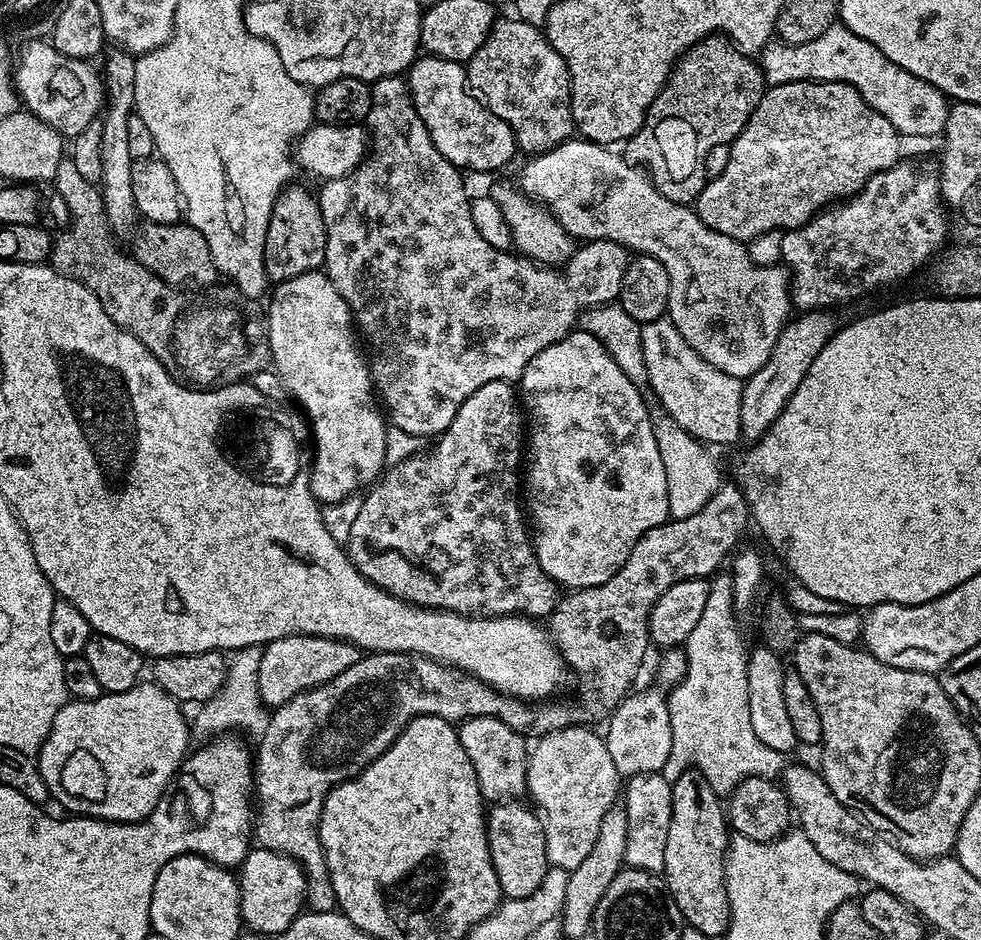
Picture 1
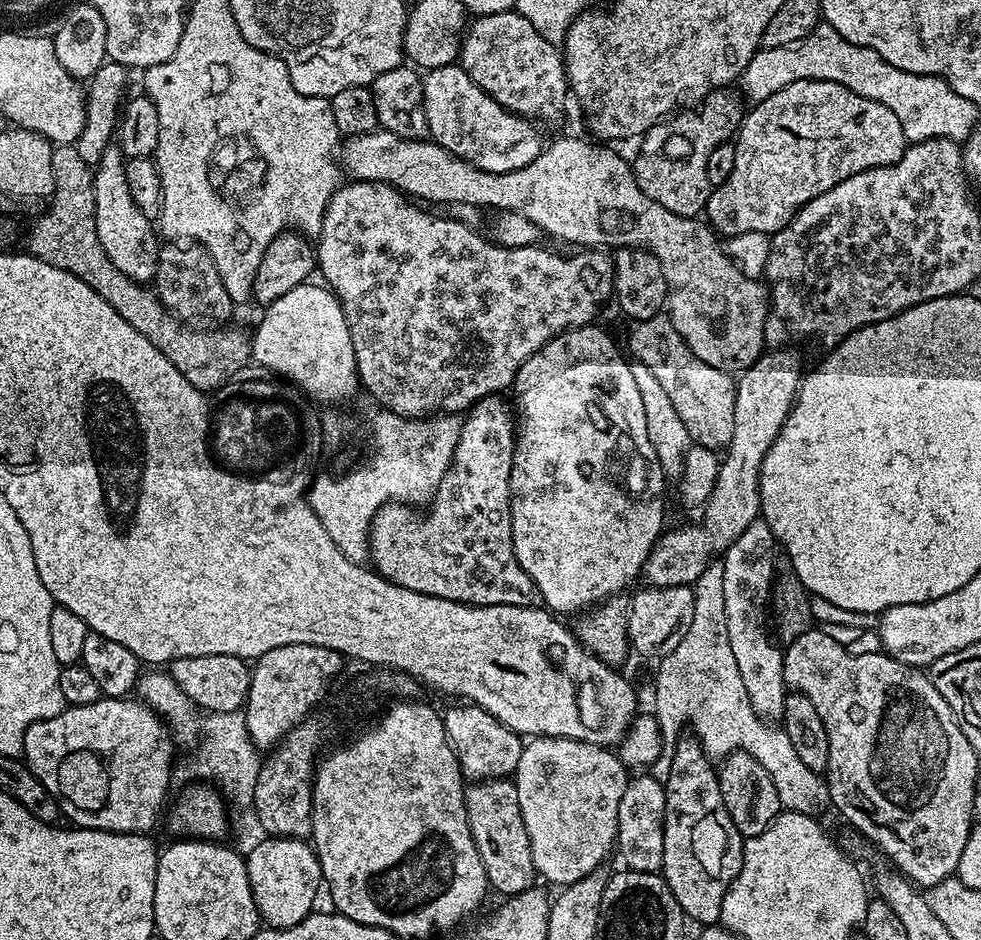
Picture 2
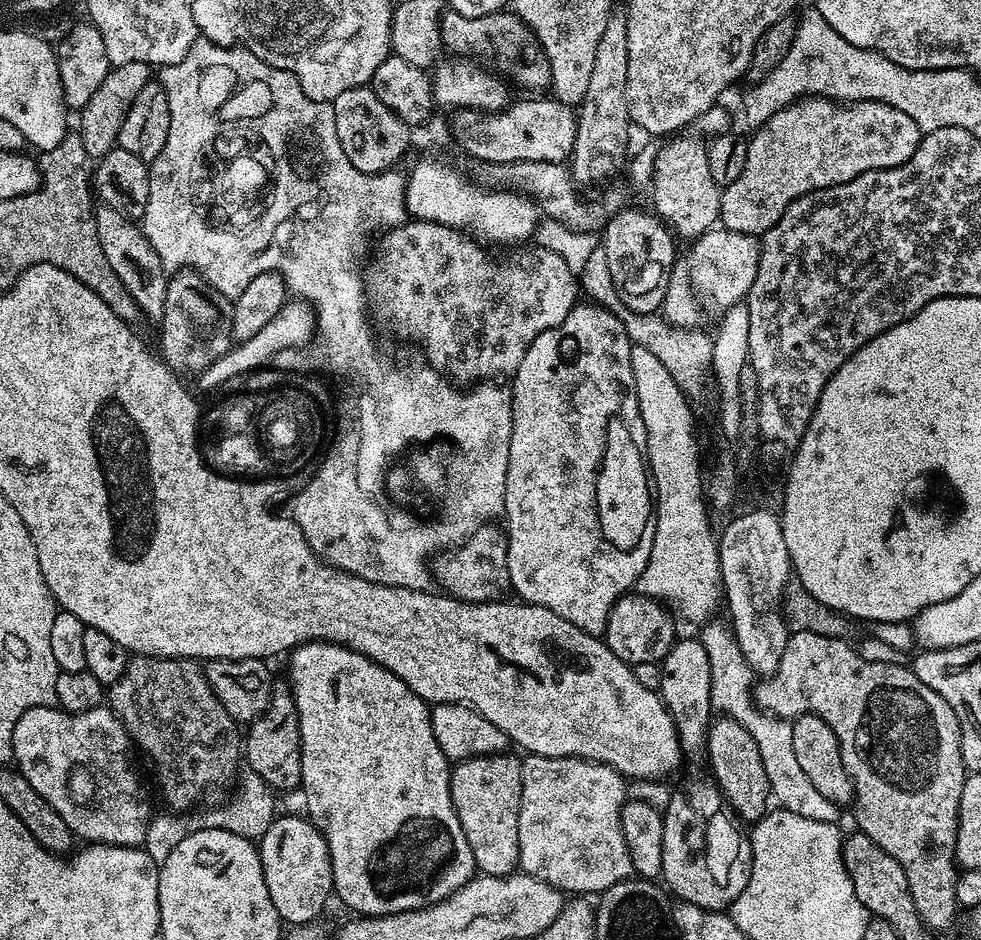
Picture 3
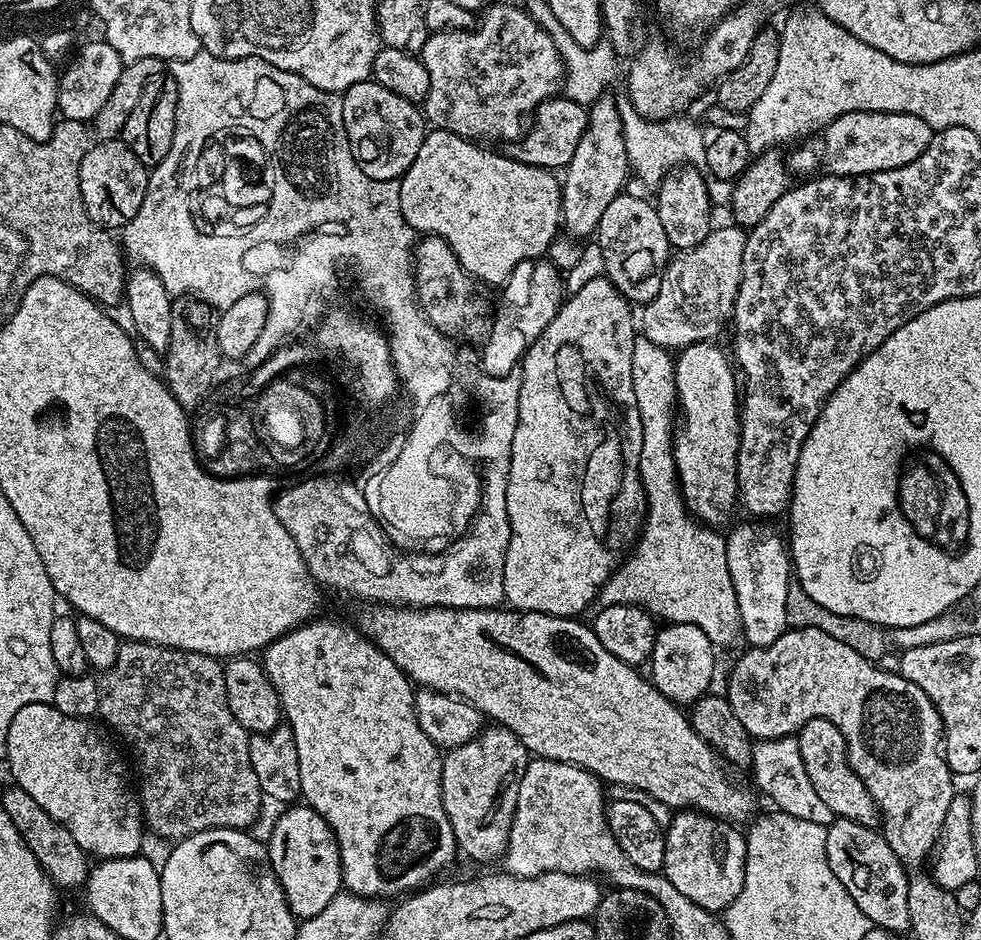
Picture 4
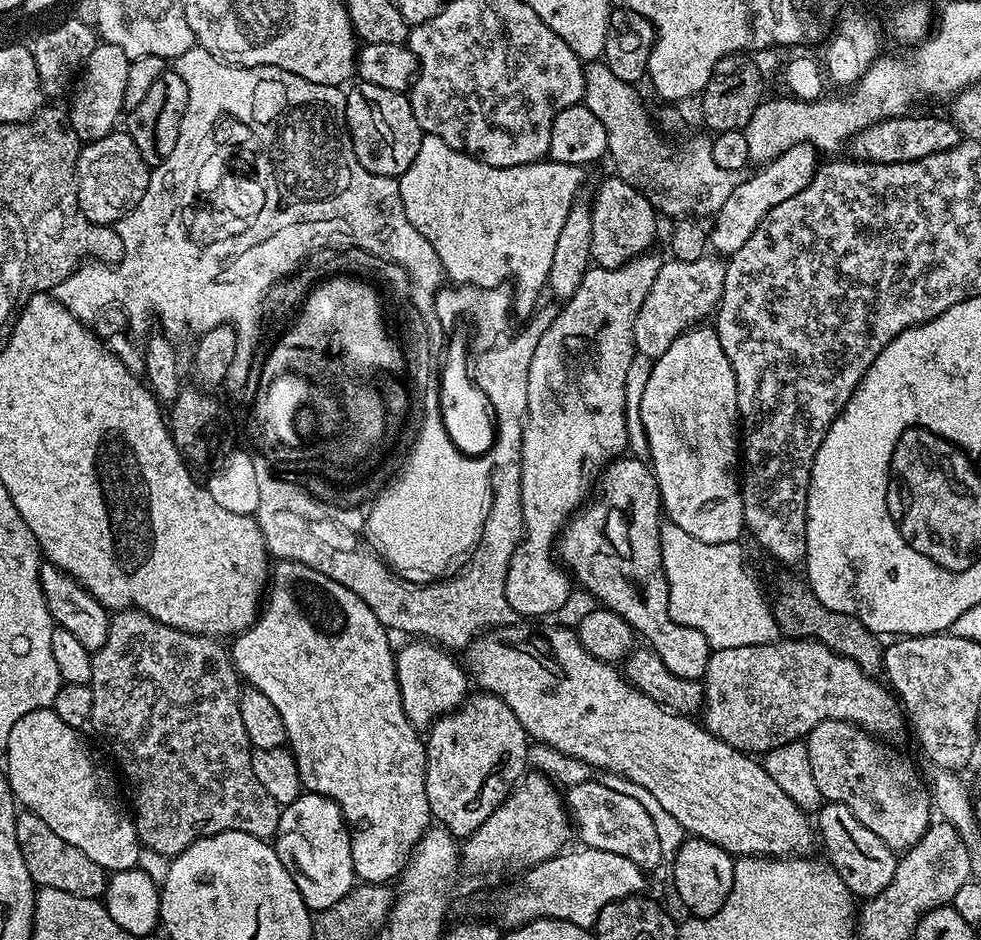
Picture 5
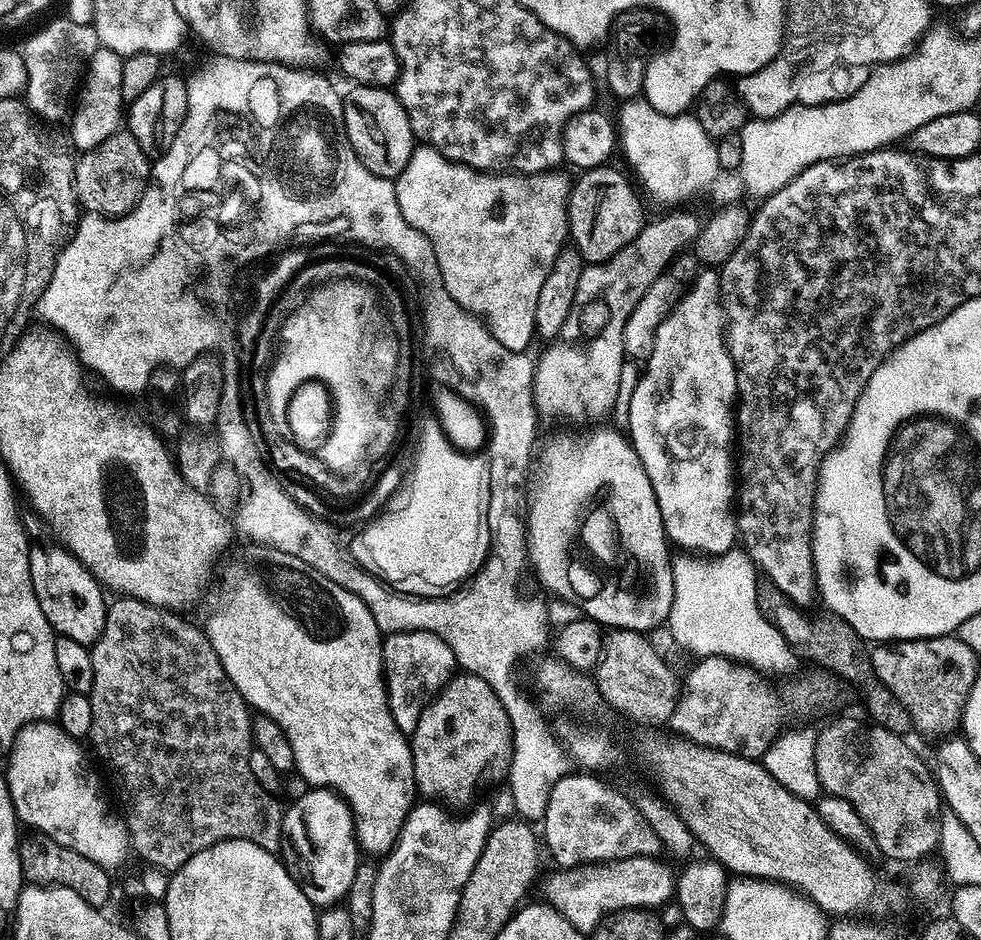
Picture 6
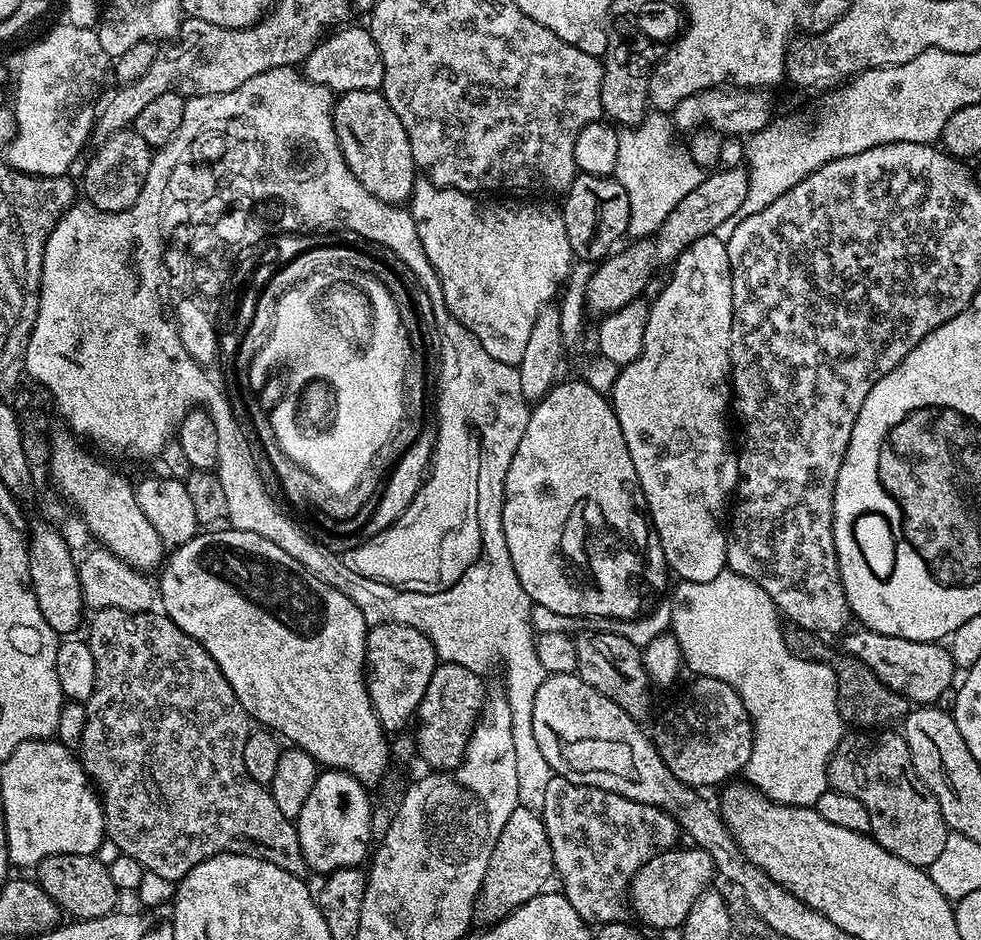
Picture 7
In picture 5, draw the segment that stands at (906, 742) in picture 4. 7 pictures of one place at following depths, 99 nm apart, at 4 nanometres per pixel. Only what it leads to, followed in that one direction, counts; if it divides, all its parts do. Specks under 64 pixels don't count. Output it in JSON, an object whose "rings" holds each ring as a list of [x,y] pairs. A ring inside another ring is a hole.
{"rings":[[[781,638],[770,644],[738,646],[737,648],[717,648],[709,655],[708,665],[702,677],[702,683],[704,685],[702,723],[708,731],[713,732],[722,742],[726,742],[730,747],[736,748],[739,752],[746,752],[749,754],[763,754],[783,744],[791,744],[799,741],[801,738],[807,737],[808,731],[812,729],[814,725],[818,722],[826,722],[827,720],[845,720],[851,724],[857,724],[862,731],[875,736],[877,740],[889,742],[888,740],[898,739],[899,736],[903,734],[904,728],[906,732],[906,713],[891,687],[885,686],[883,683],[880,685],[880,682],[881,681],[877,679],[877,677],[866,675],[850,658],[839,656],[837,652],[830,650],[826,645],[817,640]]]}

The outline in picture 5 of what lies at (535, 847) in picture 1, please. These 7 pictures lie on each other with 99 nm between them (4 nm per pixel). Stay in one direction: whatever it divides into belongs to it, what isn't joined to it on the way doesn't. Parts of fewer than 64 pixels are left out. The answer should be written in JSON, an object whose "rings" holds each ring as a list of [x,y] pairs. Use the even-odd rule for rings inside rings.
{"rings":[[[480,690],[475,694],[469,695],[456,711],[432,721],[426,732],[424,746],[428,811],[437,825],[447,828],[457,838],[467,838],[479,830],[496,808],[511,795],[529,767],[530,737],[522,722],[514,718],[514,710],[510,710],[502,698],[490,692]]]}

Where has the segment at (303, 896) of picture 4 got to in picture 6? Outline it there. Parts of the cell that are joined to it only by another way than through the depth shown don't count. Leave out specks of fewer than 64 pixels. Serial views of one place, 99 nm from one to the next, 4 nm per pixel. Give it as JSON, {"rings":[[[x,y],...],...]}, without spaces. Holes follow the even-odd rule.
{"rings":[[[312,788],[311,790],[304,790],[300,797],[293,802],[292,805],[287,805],[284,814],[284,830],[286,833],[287,843],[292,843],[292,852],[296,855],[296,868],[298,879],[300,881],[300,889],[306,894],[306,898],[310,898],[310,902],[317,906],[334,906],[337,905],[344,895],[352,888],[352,883],[356,880],[356,871],[360,868],[360,856],[362,857],[362,849],[356,839],[356,821],[352,815],[352,809],[349,807],[347,800],[339,792],[331,788]]]}

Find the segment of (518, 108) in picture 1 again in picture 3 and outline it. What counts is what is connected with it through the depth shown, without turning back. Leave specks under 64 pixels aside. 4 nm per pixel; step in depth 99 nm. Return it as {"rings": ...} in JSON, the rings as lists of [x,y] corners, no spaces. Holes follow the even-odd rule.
{"rings":[[[448,10],[440,17],[440,43],[449,53],[464,58],[484,58],[492,52],[492,40],[500,44],[500,64],[506,71],[512,72],[511,79],[529,88],[529,93],[540,94],[551,89],[552,71],[548,59],[534,43],[534,37],[528,31],[528,25],[519,16],[508,10],[501,10],[482,18],[466,18],[462,14]]]}

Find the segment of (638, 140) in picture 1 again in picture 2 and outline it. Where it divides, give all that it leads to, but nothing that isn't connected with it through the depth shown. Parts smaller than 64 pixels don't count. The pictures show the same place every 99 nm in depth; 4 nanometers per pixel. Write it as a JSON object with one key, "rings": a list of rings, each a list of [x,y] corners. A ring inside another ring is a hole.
{"rings":[[[716,90],[705,95],[700,116],[681,111],[680,124],[676,118],[665,119],[645,132],[639,141],[640,153],[631,161],[632,173],[641,190],[654,198],[658,206],[666,206],[666,210],[674,210],[674,214],[695,217],[707,209],[710,185],[706,178],[706,162],[710,162],[710,150],[725,143],[737,131],[742,119],[742,108],[726,93]]]}

